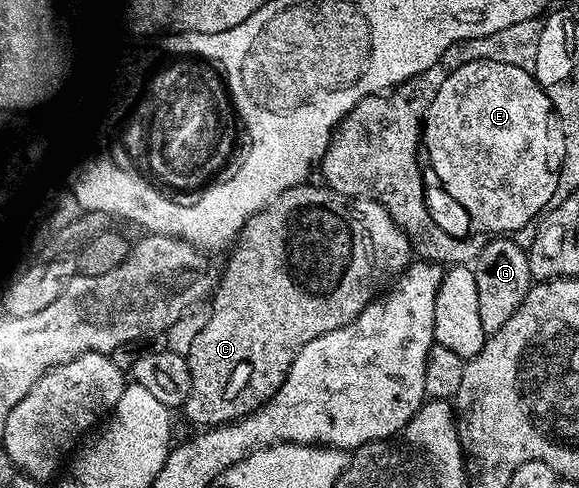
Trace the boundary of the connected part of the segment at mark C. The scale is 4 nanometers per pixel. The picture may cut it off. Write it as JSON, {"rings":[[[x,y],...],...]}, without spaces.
{"rings":[[[300,185],[283,193],[277,201],[273,201],[265,209],[261,209],[253,217],[249,217],[247,224],[243,226],[237,236],[237,242],[233,247],[235,253],[227,265],[227,276],[224,279],[222,276],[218,280],[205,329],[197,335],[197,341],[193,343],[186,355],[187,364],[191,369],[192,391],[186,401],[185,412],[187,411],[188,417],[193,422],[203,423],[199,425],[234,423],[235,420],[243,419],[246,415],[251,415],[260,407],[264,407],[279,392],[295,358],[301,353],[301,349],[305,349],[305,345],[309,345],[309,341],[314,341],[317,337],[325,337],[325,333],[333,333],[333,329],[341,329],[352,323],[374,299],[383,294],[388,284],[398,279],[409,266],[413,248],[410,239],[407,238],[407,232],[377,200],[350,199],[348,195],[337,193],[326,185],[311,186]]]}

